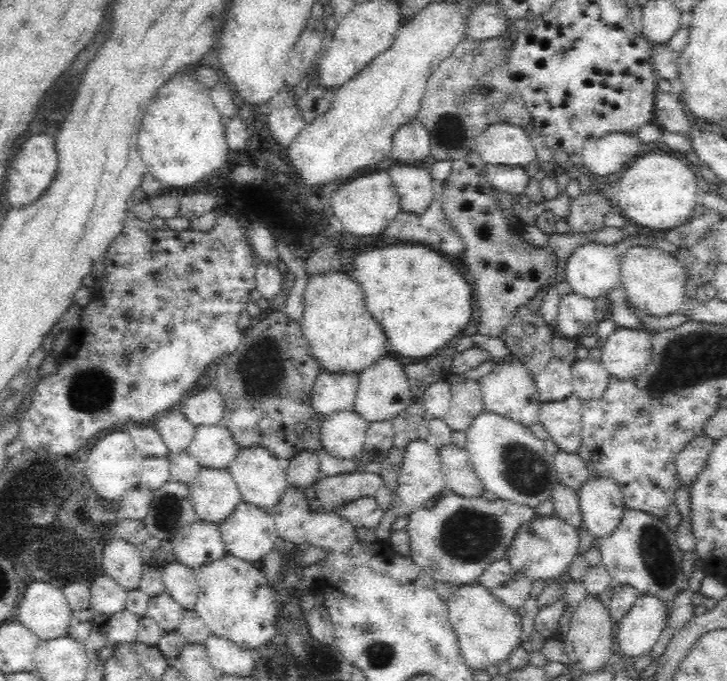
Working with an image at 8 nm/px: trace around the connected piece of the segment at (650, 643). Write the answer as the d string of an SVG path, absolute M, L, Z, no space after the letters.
M640 595L634 604L616 620L614 642L620 654L636 658L644 656L658 642L664 628L664 603Z

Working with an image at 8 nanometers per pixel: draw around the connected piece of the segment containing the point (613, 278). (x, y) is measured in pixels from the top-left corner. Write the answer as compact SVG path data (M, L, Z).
M586 243L569 256L565 272L574 292L601 301L616 294L621 280L621 259L614 245Z

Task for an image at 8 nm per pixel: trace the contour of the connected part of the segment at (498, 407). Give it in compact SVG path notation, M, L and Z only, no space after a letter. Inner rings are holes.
M519 360L515 362L492 364L479 378L481 385L482 410L499 417L510 419L524 427L530 427L538 420L541 398L526 368Z

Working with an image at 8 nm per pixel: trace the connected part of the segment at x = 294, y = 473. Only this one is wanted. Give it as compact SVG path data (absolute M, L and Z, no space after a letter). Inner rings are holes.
M306 450L304 453L298 454L297 457L289 459L285 471L290 485L298 489L312 486L321 476L319 466L318 451Z

